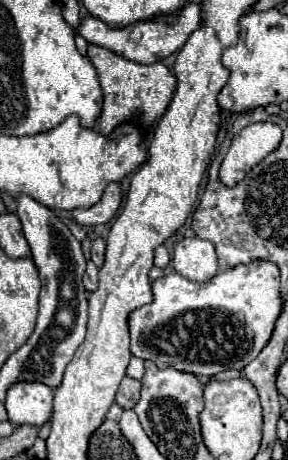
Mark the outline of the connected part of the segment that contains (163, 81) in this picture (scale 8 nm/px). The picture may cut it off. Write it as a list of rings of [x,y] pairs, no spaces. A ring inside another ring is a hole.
[[[91,43],[87,45],[87,55],[97,69],[101,89],[105,95],[105,105],[103,105],[103,113],[99,119],[99,131],[103,135],[109,135],[117,125],[125,121],[137,121],[147,131],[151,131],[155,123],[161,119],[161,115],[165,113],[177,89],[177,79],[171,75],[171,71],[163,63],[141,65],[141,63],[115,55],[113,51],[105,47],[91,45]]]

